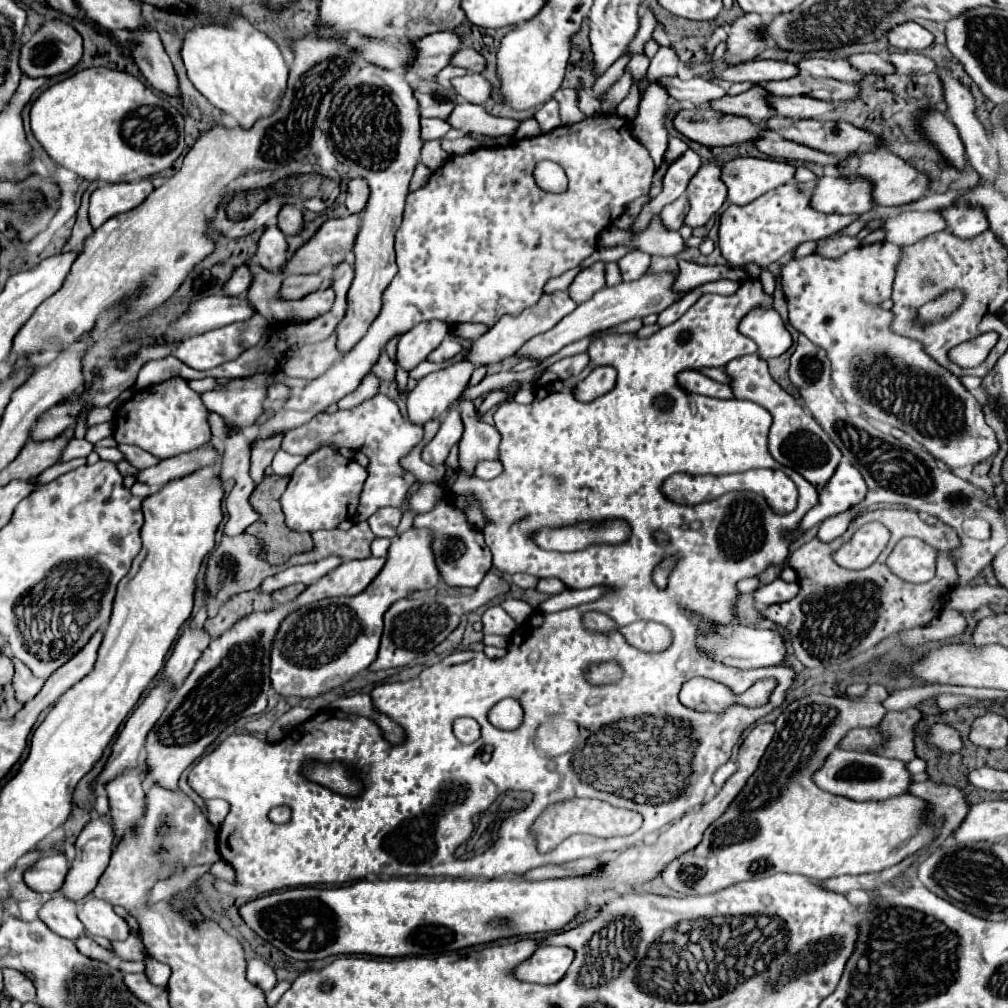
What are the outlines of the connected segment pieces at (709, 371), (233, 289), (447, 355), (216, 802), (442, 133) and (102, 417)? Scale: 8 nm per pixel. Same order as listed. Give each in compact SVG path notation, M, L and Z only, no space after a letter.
M704 368L700 372L723 384L730 384L731 382L731 377L726 374L724 368Z
M242 265L242 267L234 269L234 275L230 277L230 285L226 285L224 293L232 295L232 297L242 295L242 293L246 293L250 289L250 285L252 285L252 273L250 273L250 269L246 265Z
M444 339L444 341L438 345L438 349L434 349L434 351L430 353L428 361L442 363L442 361L446 361L446 359L452 359L452 357L456 357L460 351L462 351L462 345L460 345L460 341L456 341L456 339Z
M212 799L208 801L208 821L214 825L214 827L220 827L222 821L226 819L230 811L230 805L226 805L226 801L222 799Z
M422 119L422 137L426 141L444 139L448 131L450 131L450 125L442 119Z
M108 407L93 409L87 416L87 427L89 429L94 425L110 421L113 417L114 412Z

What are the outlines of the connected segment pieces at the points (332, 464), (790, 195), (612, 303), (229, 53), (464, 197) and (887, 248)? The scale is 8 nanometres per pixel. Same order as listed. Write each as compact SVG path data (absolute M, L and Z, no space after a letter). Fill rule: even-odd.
M322 447L320 451L308 455L308 459L294 469L288 487L280 497L286 525L292 531L312 533L318 529L334 529L342 521L352 519L356 515L367 476L366 468L330 447Z
M796 183L780 185L752 203L740 207L730 205L718 225L718 249L722 257L732 267L746 267L748 263L756 263L760 267L768 267L770 263L778 261L782 255L790 253L796 245L810 241L810 239L822 239L830 233L840 231L842 227L856 221L860 215L838 215L838 213L820 213L810 205L810 195L800 191Z
M662 271L662 273L654 273L654 275L644 275L636 281L630 283L618 283L614 287L604 287L598 293L594 293L592 299L580 303L570 315L566 315L554 329L540 333L538 337L532 337L520 351L518 355L528 357L528 359L546 359L554 353L558 353L562 347L588 337L594 331L604 331L610 327L616 327L624 321L630 321L634 317L646 317L650 313L660 313L664 311L668 305L680 301L686 293L676 293L674 291L674 283L676 283L678 273L674 271Z
M232 13L222 23L202 23L186 31L180 57L192 85L242 127L250 127L258 117L274 113L278 97L286 87L288 63L278 45L268 35L254 29L240 13Z
M618 115L586 117L574 125L556 127L548 133L520 139L506 147L480 147L472 153L450 157L438 171L432 173L426 187L410 193L406 199L404 221L396 233L398 273L386 289L382 297L382 311L370 325L364 339L360 339L360 343L322 377L310 381L302 391L294 391L282 409L260 427L258 435L270 437L304 425L328 405L338 403L344 395L356 391L362 379L370 373L372 365L378 361L380 349L384 349L394 335L406 333L422 321L438 319L448 325L462 321L486 321L486 325L492 327L502 315L520 313L522 309L534 305L550 277L558 277L564 271L578 267L582 259L594 253L600 231L612 225L632 199L650 191L652 175L654 161L648 149L634 139L630 121ZM542 159L556 161L566 171L570 181L568 191L544 193L536 187L532 171Z
M872 243L852 249L836 259L812 253L804 259L792 259L782 267L780 281L782 293L788 301L788 319L796 331L806 335L814 345L826 351L832 363L832 383L840 391L844 403L862 407L862 411L880 423L890 423L910 433L922 443L936 459L948 467L974 467L998 453L996 433L986 423L982 405L966 391L962 381L938 365L922 347L920 341L902 337L890 329L894 315L882 311L880 303L890 295L896 267L902 259L902 251L892 243Z

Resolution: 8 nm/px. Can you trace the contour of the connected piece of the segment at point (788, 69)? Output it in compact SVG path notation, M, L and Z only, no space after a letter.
M748 61L748 65L736 65L736 67L726 67L720 75L718 81L724 83L736 83L736 81L750 81L750 83L768 83L768 81L784 81L800 75L798 65L782 63L782 61Z

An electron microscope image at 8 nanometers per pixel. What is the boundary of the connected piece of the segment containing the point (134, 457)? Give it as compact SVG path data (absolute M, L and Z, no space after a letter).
M118 445L118 449L120 449L120 453L124 455L124 459L126 459L130 465L140 467L140 469L144 469L146 465L154 465L154 461L156 461L156 457L152 457L150 453L142 451L142 449L134 447L134 445Z

